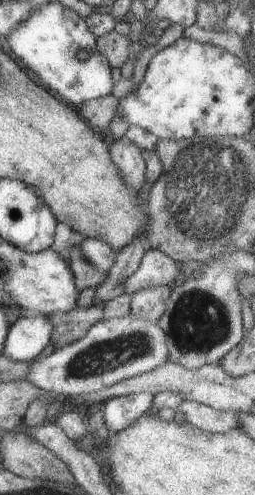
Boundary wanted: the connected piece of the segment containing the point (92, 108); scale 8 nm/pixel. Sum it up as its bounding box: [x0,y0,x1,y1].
[80,94,119,135]

